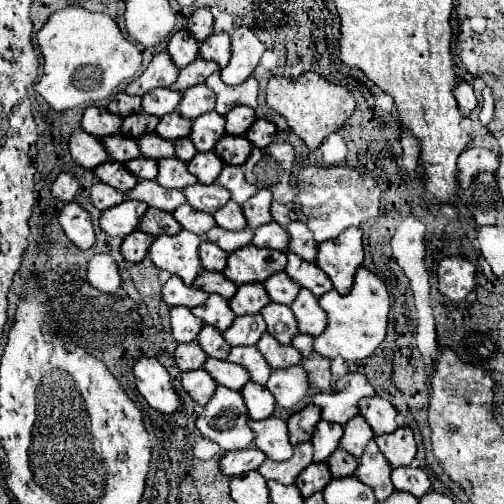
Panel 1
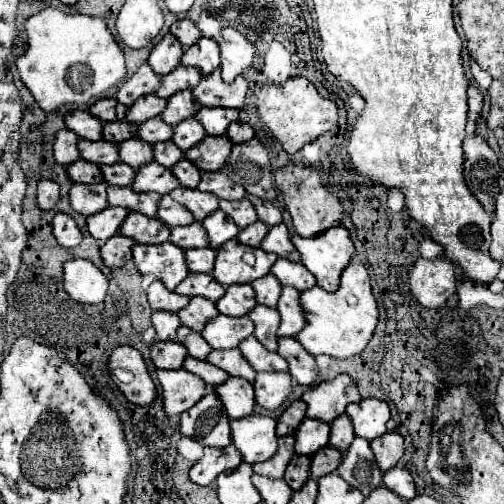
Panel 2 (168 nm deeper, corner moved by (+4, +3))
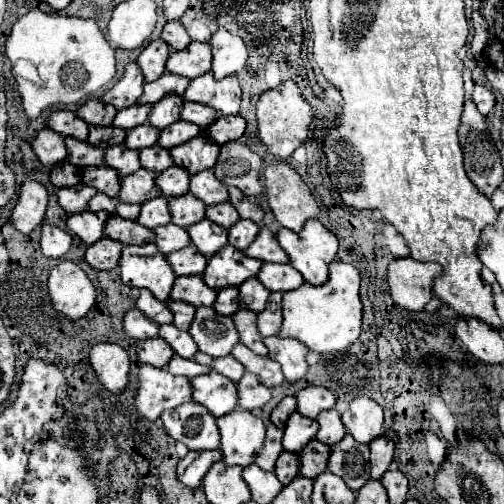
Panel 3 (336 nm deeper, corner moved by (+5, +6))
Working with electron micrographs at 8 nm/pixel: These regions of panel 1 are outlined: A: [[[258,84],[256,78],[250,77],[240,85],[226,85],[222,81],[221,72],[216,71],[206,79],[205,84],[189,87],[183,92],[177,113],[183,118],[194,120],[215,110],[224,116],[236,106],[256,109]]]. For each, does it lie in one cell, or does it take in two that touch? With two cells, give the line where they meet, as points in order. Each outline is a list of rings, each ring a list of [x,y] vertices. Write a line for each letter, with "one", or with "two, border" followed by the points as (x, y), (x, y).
A: two, border (205, 83), (214, 94), (215, 109)

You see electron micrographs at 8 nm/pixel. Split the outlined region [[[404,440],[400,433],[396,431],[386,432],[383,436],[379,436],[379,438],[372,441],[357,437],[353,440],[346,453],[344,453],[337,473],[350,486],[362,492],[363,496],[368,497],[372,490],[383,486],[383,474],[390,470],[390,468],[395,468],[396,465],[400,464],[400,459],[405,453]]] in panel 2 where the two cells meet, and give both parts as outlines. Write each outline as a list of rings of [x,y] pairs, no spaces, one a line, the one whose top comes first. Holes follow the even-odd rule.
[[[392,431],[370,441],[376,463],[384,473],[400,464],[405,453],[404,440],[399,432]]]
[[[357,437],[344,453],[337,473],[350,486],[368,497],[372,490],[383,486],[383,474],[376,463],[370,441]]]

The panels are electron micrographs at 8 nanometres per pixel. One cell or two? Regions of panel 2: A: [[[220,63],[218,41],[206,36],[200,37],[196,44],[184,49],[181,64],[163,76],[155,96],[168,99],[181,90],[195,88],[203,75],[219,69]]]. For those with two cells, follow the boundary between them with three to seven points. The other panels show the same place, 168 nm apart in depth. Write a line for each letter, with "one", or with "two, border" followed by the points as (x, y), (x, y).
A: two, border (181, 64), (195, 66), (203, 74)

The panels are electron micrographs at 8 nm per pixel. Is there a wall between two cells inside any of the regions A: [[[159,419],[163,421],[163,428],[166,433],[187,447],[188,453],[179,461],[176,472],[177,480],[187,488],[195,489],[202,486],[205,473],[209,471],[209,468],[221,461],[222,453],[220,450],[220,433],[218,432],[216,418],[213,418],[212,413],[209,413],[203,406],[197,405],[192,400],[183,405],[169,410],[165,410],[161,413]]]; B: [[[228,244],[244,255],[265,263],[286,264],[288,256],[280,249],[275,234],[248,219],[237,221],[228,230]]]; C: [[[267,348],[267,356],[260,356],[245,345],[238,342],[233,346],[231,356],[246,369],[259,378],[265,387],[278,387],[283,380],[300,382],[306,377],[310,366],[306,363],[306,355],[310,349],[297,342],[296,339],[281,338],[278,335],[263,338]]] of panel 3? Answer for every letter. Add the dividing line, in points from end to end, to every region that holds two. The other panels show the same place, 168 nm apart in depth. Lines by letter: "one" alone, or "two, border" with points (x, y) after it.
A: two, border (188, 450), (204, 450), (219, 450)
B: two, border (260, 225), (254, 239), (242, 252)
C: two, border (267, 356), (280, 366), (284, 379)

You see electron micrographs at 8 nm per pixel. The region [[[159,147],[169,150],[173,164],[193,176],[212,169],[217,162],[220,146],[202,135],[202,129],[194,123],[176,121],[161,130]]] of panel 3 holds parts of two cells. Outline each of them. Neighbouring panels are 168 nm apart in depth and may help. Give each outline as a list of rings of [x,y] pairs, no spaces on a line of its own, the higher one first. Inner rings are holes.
[[[179,120],[161,130],[157,144],[163,149],[171,150],[177,145],[191,141],[199,134],[202,134],[202,129],[198,125]]]
[[[199,134],[191,141],[169,150],[169,153],[174,165],[185,169],[189,176],[193,176],[201,171],[212,169],[217,162],[219,151],[219,145]]]

